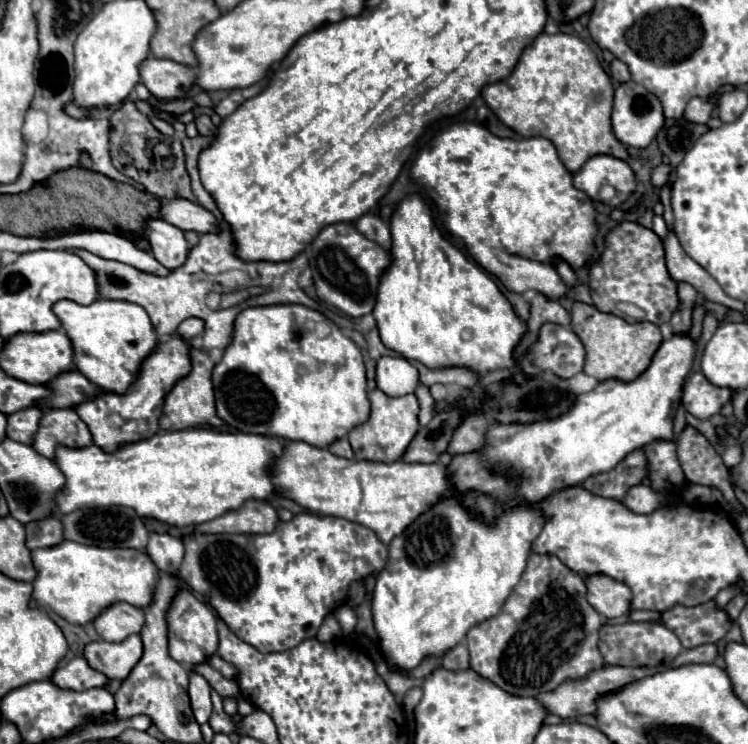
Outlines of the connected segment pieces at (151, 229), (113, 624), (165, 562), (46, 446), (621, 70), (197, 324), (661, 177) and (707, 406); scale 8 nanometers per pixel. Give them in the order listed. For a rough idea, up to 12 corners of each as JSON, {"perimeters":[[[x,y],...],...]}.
{"perimeters":[[[148,219],[144,229],[154,257],[176,269],[188,257],[178,227]],[[112,603],[94,621],[104,641],[140,633],[144,611]],[[152,533],[146,553],[154,565],[176,575],[184,545],[168,533]],[[48,409],[32,447],[52,459],[56,445],[88,447],[74,409]],[[620,59],[610,63],[612,77],[620,83],[630,81],[630,71]],[[190,317],[176,333],[188,341],[204,331],[204,321]],[[658,165],[650,181],[654,187],[662,187],[668,181],[670,167]],[[692,373],[682,405],[694,417],[708,419],[732,397],[730,389],[712,385]]]}

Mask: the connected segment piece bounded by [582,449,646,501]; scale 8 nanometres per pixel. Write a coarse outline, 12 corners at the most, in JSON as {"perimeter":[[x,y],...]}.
{"perimeter":[[644,451],[582,483],[594,495],[622,501],[644,479]]}

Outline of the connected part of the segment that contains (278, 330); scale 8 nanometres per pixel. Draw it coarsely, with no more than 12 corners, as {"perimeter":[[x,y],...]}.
{"perimeter":[[248,307],[212,373],[242,433],[328,447],[368,421],[354,341]]}

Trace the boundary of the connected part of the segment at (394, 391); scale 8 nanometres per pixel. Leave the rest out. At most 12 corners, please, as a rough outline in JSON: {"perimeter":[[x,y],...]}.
{"perimeter":[[382,357],[376,383],[390,397],[414,393],[418,369],[404,357]]}

